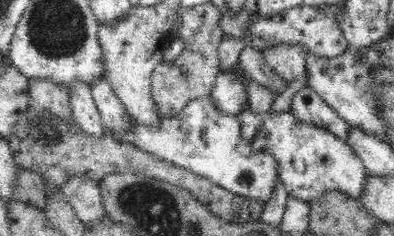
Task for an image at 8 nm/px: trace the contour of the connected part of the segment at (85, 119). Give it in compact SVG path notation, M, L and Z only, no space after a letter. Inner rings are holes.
M78 81L69 92L76 125L92 137L104 137L105 126L101 123L101 114L94 102L91 87Z

